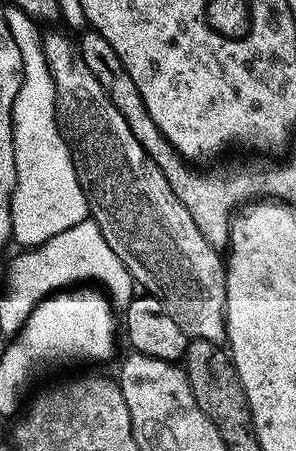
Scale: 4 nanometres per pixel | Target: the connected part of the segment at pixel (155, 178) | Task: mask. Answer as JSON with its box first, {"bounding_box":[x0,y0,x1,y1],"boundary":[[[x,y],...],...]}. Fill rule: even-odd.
{"bounding_box":[41,35,225,344],"boundary":[[[46,35],[42,39],[41,49],[55,86],[57,125],[61,128],[61,137],[69,147],[77,181],[89,203],[89,216],[99,226],[103,238],[107,238],[107,246],[119,254],[119,262],[123,262],[134,281],[140,287],[142,284],[148,295],[163,302],[167,314],[179,322],[186,336],[221,344],[225,340],[225,264],[222,253],[209,245],[203,234],[199,234],[191,214],[187,214],[187,206],[183,206],[183,202],[175,198],[171,186],[167,186],[163,170],[151,162],[143,146],[139,146],[135,134],[131,134],[127,118],[115,110],[115,102],[111,102],[103,86],[99,86],[99,78],[87,70],[81,60],[80,47],[74,39],[72,42],[67,36]]]}

